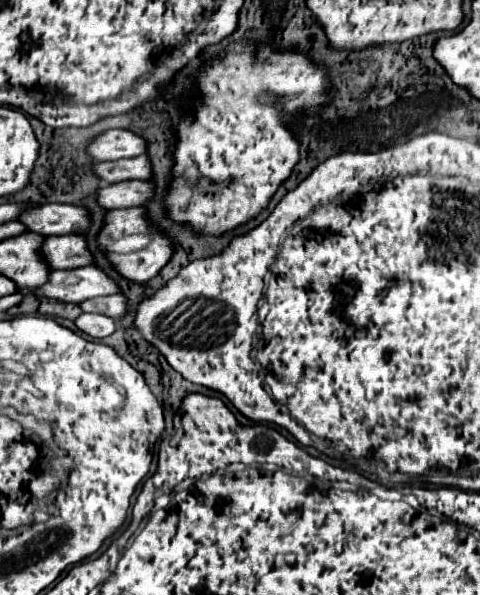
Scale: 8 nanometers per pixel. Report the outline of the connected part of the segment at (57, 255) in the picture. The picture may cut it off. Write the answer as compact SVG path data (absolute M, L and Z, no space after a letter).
M80 234L48 236L44 238L38 252L50 270L72 270L92 264L92 254L86 248L86 238Z

